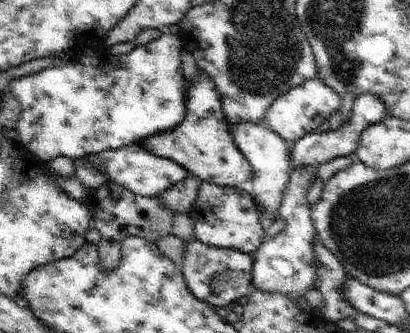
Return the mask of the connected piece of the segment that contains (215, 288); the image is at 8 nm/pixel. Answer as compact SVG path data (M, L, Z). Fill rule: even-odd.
M190 238L190 242L182 241L182 246L184 258L181 271L184 282L198 300L225 312L236 303L242 302L252 290L252 254L228 247L208 246L196 238Z

